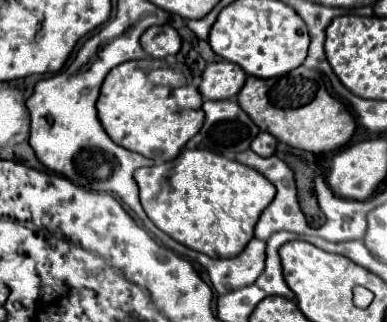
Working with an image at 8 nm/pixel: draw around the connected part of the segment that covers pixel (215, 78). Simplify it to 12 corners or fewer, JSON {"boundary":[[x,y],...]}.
{"boundary":[[229,61],[203,71],[199,91],[205,99],[231,99],[247,73]]}

